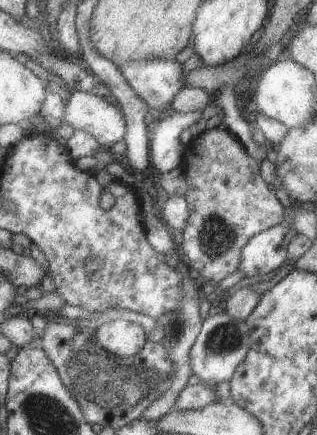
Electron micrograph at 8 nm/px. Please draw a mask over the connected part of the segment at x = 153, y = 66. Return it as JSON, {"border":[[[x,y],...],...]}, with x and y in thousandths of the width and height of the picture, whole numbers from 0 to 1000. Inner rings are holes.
{"border":[[[426,138],[375,156],[404,193],[492,267],[543,255],[543,230],[587,202],[574,149],[558,138]]]}

